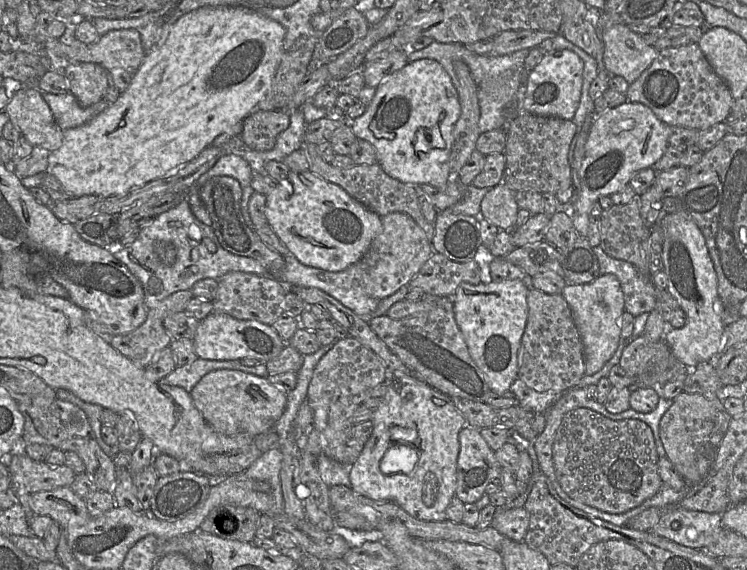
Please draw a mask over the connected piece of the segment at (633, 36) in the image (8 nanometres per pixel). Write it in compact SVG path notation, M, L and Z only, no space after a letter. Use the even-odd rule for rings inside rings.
M623 23L604 28L600 31L600 37L604 45L605 69L611 76L625 78L629 84L639 78L659 53Z

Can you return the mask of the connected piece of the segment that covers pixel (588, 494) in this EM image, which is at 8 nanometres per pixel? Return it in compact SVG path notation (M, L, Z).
M589 408L567 412L556 430L553 443L556 477L572 499L611 514L622 514L653 497L662 487L658 473L656 444L652 429L638 419L612 420Z

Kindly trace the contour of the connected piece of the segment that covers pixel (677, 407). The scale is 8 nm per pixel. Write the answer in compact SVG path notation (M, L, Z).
M682 392L673 399L672 405L660 420L659 434L667 458L688 484L698 484L707 476L717 449L728 430L731 418L720 396L706 398L701 394Z

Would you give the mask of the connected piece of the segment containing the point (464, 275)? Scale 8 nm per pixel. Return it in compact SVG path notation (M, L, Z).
M433 252L419 272L409 282L408 287L420 288L427 295L453 298L461 283L477 285L481 283L481 270L473 259L459 263L441 253Z

